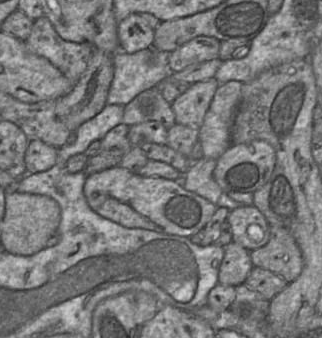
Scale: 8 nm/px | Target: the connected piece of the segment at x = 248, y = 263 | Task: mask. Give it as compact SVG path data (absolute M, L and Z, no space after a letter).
M233 241L224 246L224 251L224 257L219 266L218 284L233 287L244 284L254 267L250 251Z

